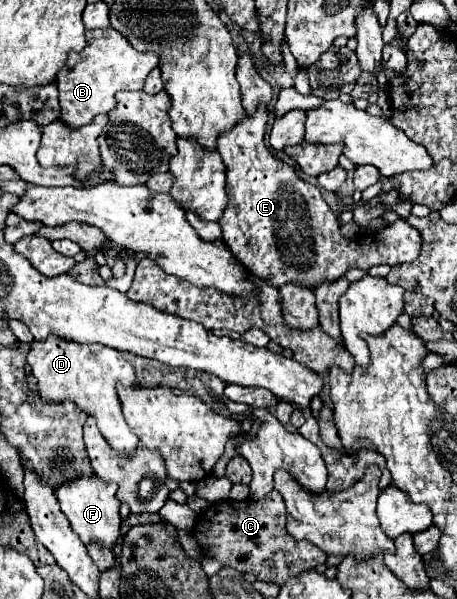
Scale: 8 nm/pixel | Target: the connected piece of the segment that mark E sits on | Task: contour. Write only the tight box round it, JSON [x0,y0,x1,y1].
[216,107,422,289]

